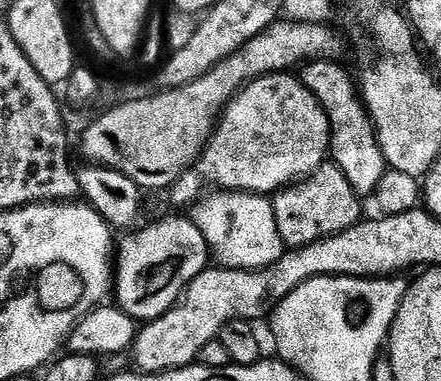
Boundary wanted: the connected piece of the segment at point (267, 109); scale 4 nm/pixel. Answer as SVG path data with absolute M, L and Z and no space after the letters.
M289 71L285 72L273 72L270 76L261 76L258 80L252 80L249 84L246 85L245 88L242 89L241 92L238 93L237 96L234 97L233 100L230 101L229 104L226 105L225 112L222 113L213 134L210 135L210 140L206 143L206 149L202 151L201 156L198 157L198 162L196 165L196 172L199 172L200 175L203 176L204 179L207 180L208 183L214 184L210 186L217 186L222 190L229 190L232 192L253 192L253 193L261 193L261 194L273 194L307 176L310 175L311 172L314 172L321 166L321 164L327 163L328 153L330 151L330 123L328 122L328 118L326 117L326 111L320 106L320 102L317 98L315 98L312 93L307 90L305 86L303 86L301 79L297 75L291 74Z

